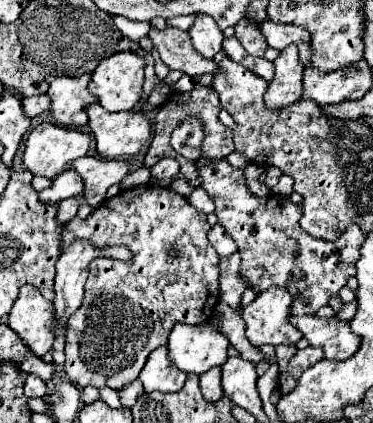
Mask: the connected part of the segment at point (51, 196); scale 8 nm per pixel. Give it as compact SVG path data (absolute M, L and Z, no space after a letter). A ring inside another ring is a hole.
M70 167L66 171L62 171L48 189L44 189L40 193L40 201L42 203L60 203L68 197L76 197L76 195L82 195L84 191L84 181L82 177Z

